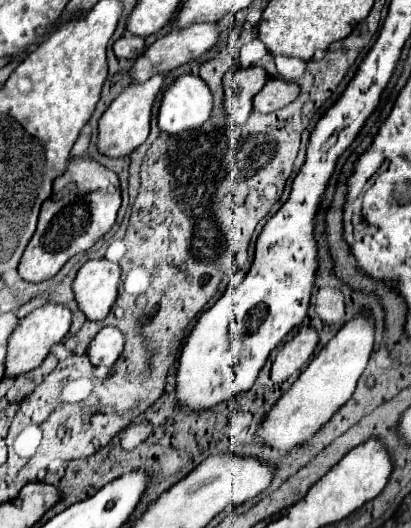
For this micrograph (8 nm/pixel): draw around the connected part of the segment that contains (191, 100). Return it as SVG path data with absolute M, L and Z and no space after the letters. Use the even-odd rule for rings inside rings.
M182 74L162 94L158 126L168 134L200 128L212 112L212 92L200 76Z

